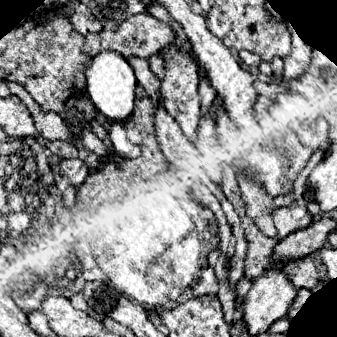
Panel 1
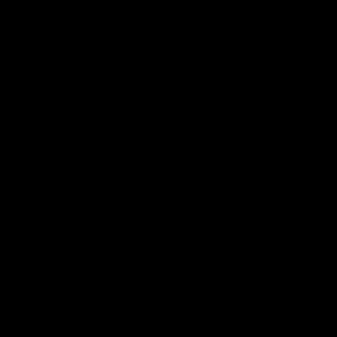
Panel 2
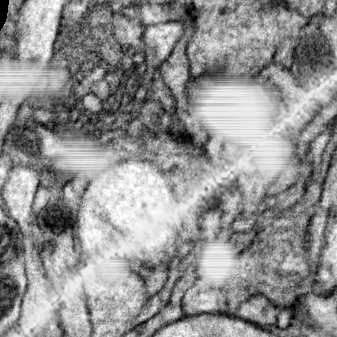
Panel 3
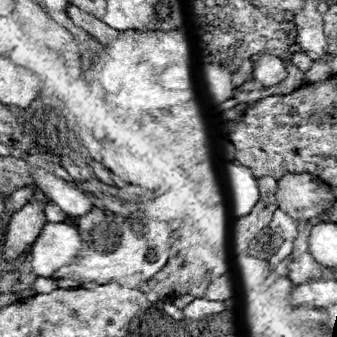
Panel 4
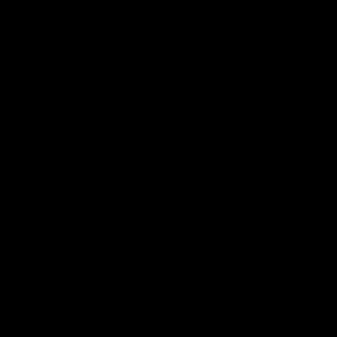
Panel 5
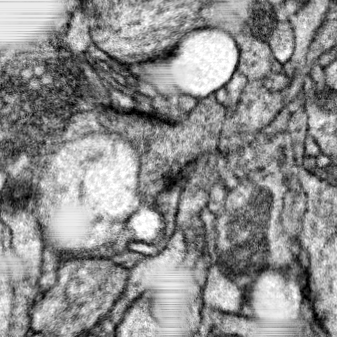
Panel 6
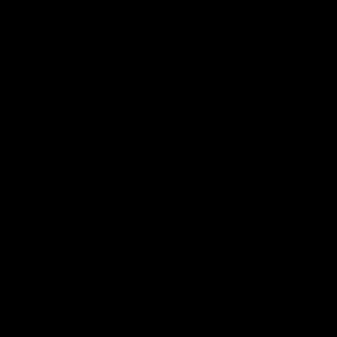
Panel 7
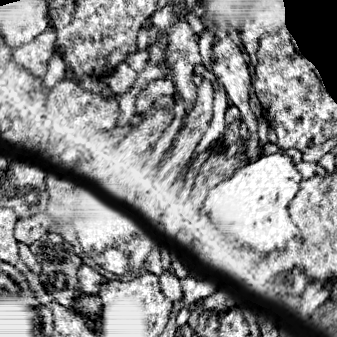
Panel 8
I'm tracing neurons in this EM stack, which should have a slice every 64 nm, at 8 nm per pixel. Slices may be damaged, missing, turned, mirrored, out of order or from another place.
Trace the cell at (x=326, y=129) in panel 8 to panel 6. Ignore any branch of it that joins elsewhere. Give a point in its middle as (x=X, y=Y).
(x=325, y=124)

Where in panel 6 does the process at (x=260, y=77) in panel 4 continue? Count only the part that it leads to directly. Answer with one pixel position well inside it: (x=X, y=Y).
(x=77, y=40)

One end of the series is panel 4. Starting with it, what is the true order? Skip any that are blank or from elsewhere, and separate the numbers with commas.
4, 6, 1, 3, 8

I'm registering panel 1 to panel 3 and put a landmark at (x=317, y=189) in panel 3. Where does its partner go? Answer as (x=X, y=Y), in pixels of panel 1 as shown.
(x=217, y=107)

